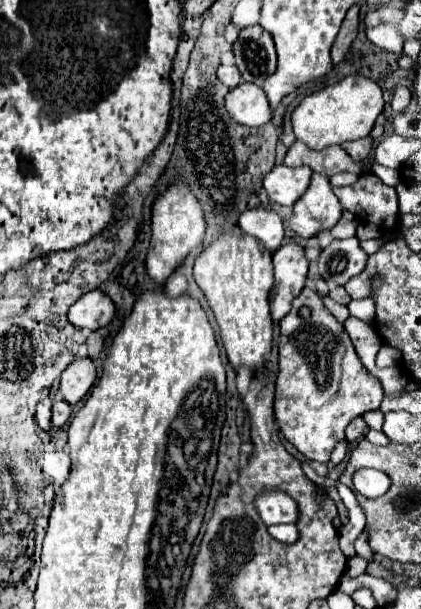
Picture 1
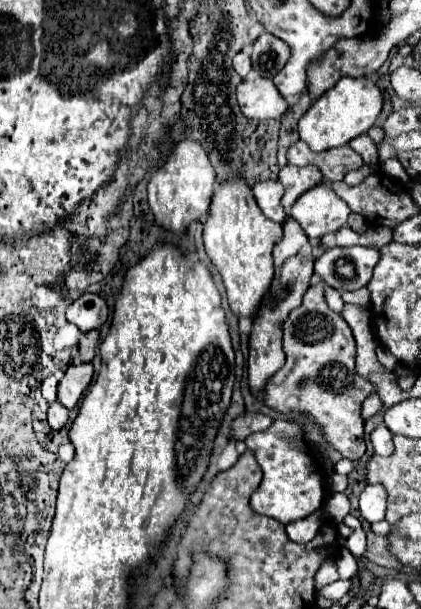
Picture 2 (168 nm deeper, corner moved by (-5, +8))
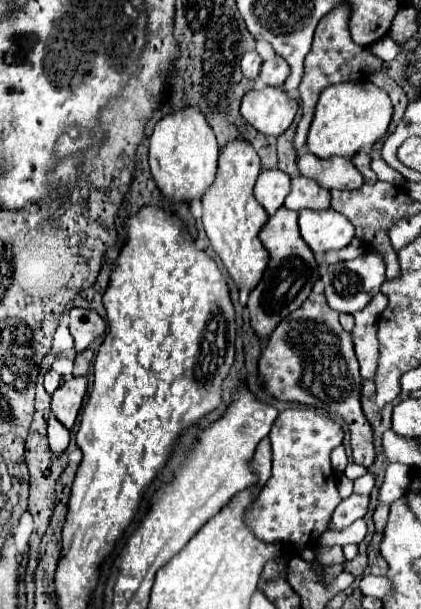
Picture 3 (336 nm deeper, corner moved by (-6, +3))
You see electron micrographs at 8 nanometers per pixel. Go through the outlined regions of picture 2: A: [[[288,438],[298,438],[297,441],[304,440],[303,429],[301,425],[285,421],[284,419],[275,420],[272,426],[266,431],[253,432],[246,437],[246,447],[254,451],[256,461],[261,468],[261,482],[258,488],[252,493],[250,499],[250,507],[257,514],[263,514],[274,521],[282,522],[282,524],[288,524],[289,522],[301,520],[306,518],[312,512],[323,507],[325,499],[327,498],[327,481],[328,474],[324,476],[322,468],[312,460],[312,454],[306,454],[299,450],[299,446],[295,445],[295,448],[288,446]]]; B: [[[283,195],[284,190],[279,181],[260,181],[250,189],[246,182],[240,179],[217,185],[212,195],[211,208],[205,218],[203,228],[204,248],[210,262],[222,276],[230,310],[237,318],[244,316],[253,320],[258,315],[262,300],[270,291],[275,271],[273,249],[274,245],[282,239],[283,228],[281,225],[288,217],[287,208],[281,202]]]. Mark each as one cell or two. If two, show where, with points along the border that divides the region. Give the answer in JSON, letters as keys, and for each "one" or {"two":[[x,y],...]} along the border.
{"A":"one","B":{"two":[[251,189],[257,207],[269,219],[276,221],[280,225]]}}

